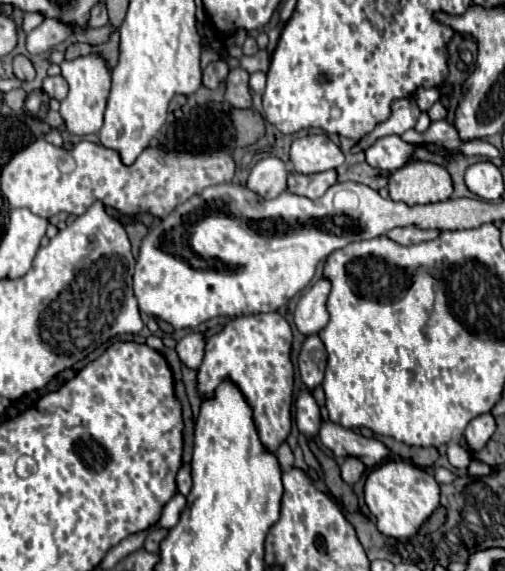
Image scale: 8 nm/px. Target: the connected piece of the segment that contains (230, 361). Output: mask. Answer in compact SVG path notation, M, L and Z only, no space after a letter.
M257 313L253 317L237 317L229 321L219 333L207 339L205 359L197 371L197 389L201 397L209 397L219 381L229 377L245 395L249 405L253 407L255 425L263 445L269 451L277 451L277 447L287 439L291 431L291 397L293 397L293 365L289 359L291 353L291 327L287 327L285 319L279 313Z

